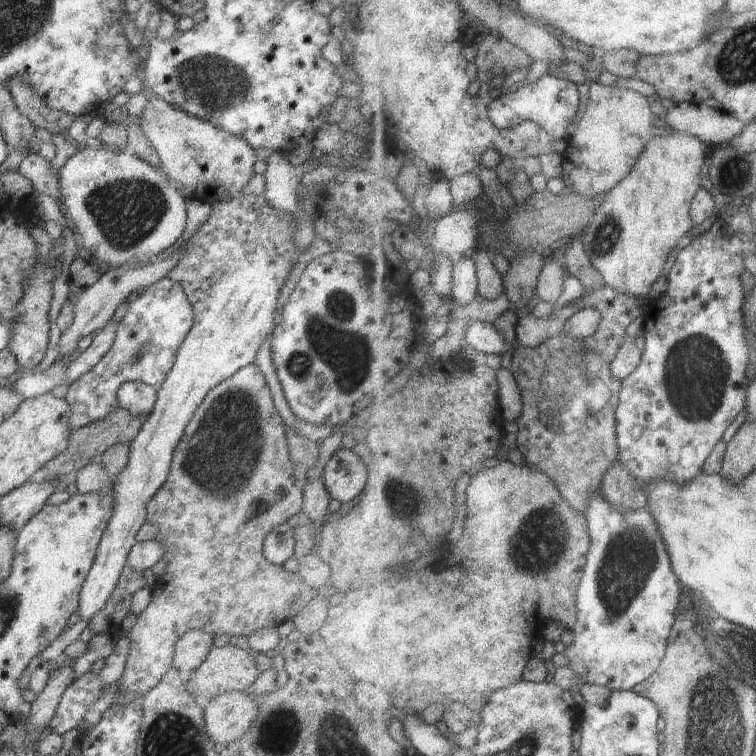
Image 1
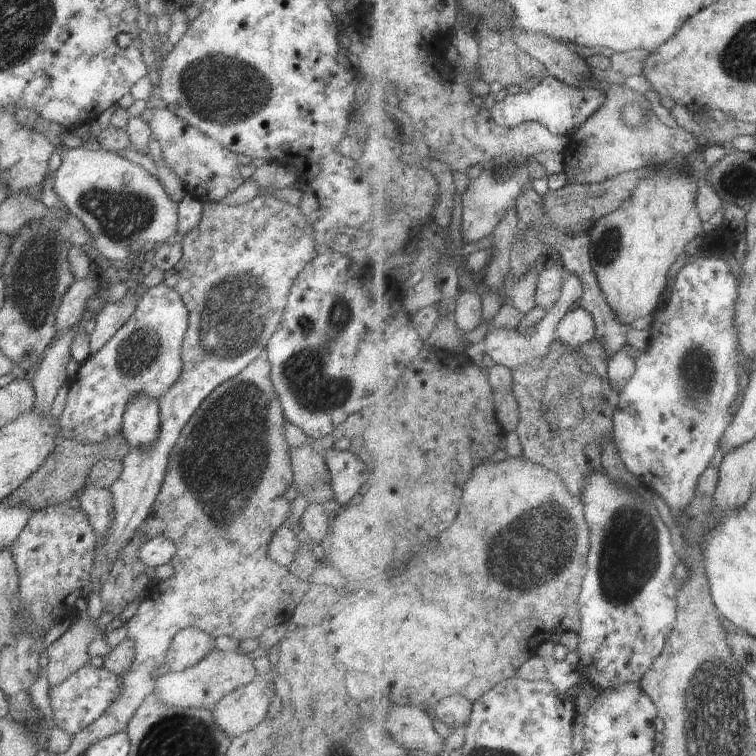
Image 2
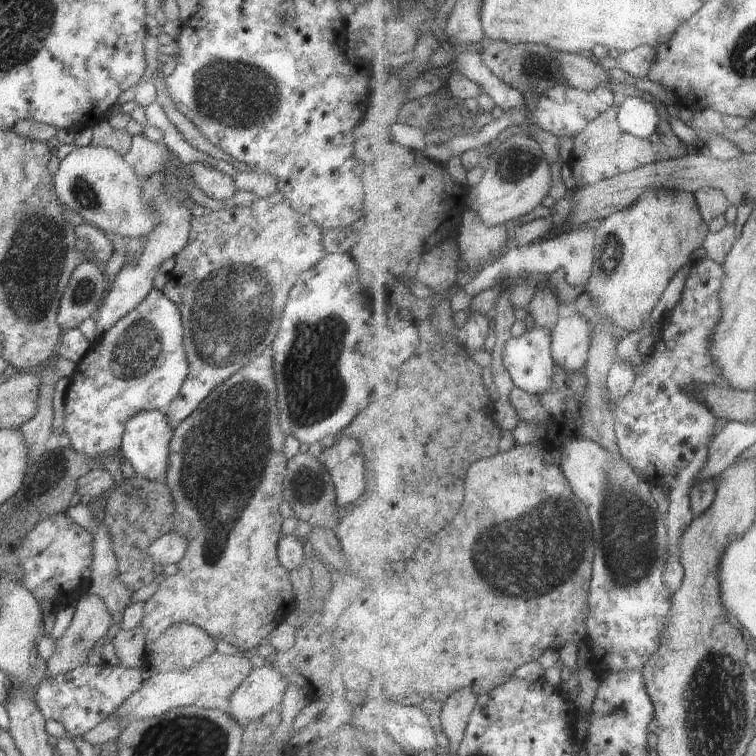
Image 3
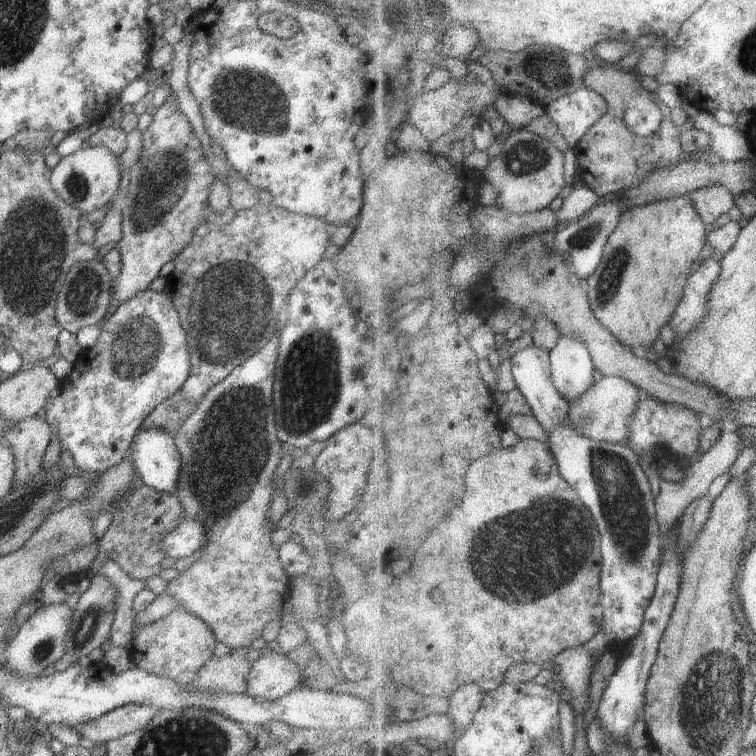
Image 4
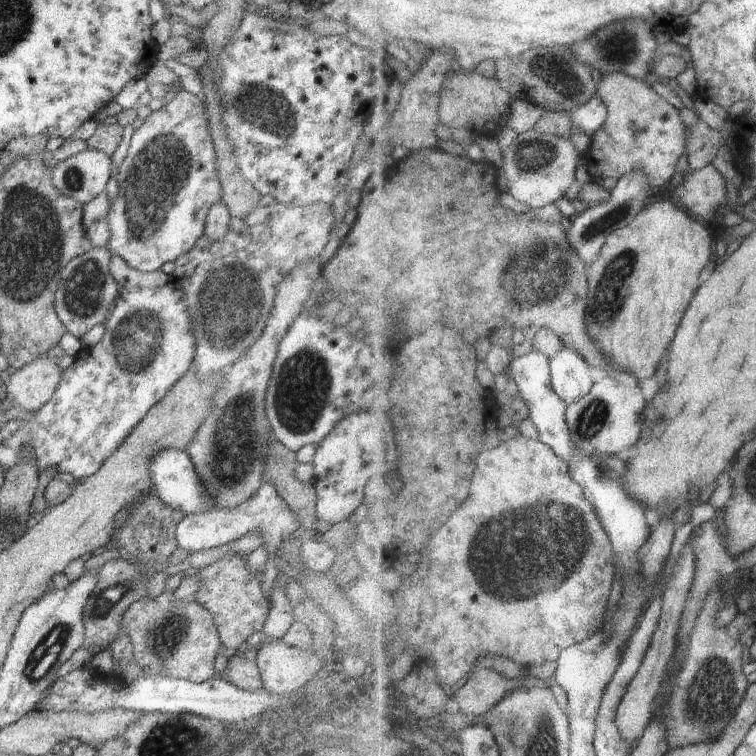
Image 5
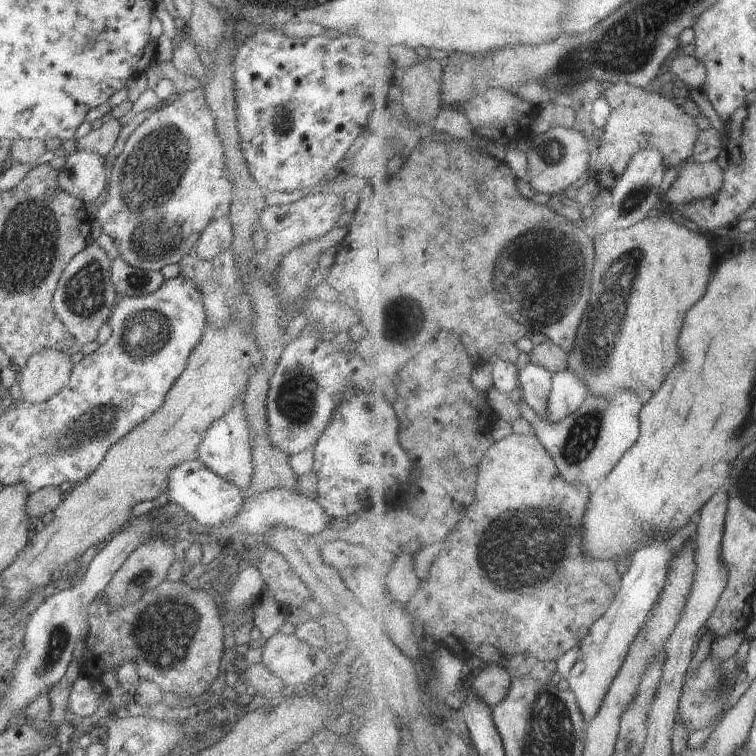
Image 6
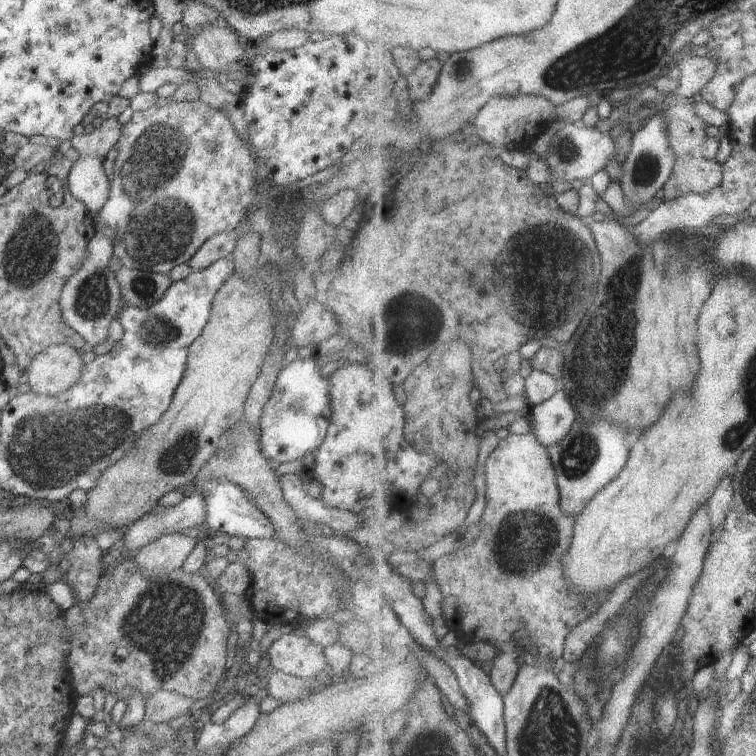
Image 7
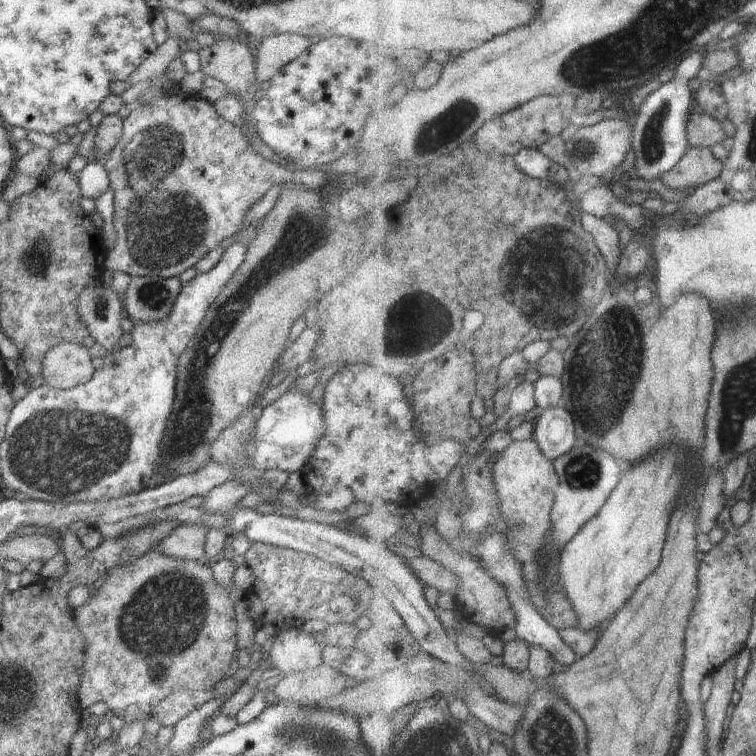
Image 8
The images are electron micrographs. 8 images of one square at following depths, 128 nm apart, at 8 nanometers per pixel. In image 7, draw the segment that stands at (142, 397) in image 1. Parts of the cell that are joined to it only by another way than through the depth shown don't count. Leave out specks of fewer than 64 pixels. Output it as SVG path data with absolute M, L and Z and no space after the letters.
M206 480L199 484L202 494L206 496L206 522L205 531L211 533L228 534L228 536L238 536L244 540L270 538L270 540L279 540L276 536L276 530L272 522L268 520L266 514L262 514L249 496L233 482L228 480Z

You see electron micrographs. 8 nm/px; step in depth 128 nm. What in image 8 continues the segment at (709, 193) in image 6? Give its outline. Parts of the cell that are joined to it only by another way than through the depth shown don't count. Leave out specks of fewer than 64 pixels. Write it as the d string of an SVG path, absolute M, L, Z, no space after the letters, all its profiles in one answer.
M691 146L676 168L662 176L662 181L672 190L688 190L708 185L722 176L725 161L714 156L710 147Z

